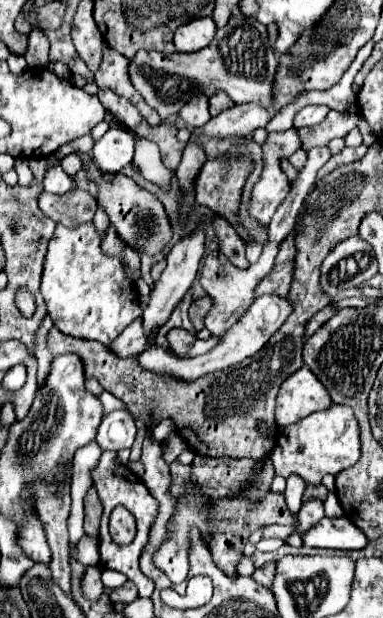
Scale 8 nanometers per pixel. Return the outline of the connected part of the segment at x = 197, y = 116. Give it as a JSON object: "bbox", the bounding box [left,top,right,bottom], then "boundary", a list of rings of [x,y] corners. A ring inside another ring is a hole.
{"bbox":[179,96,211,128],"boundary":[[[195,96],[191,98],[179,112],[179,116],[187,122],[187,126],[191,128],[199,128],[203,126],[211,116],[209,116],[209,104],[205,100],[205,96]]]}

